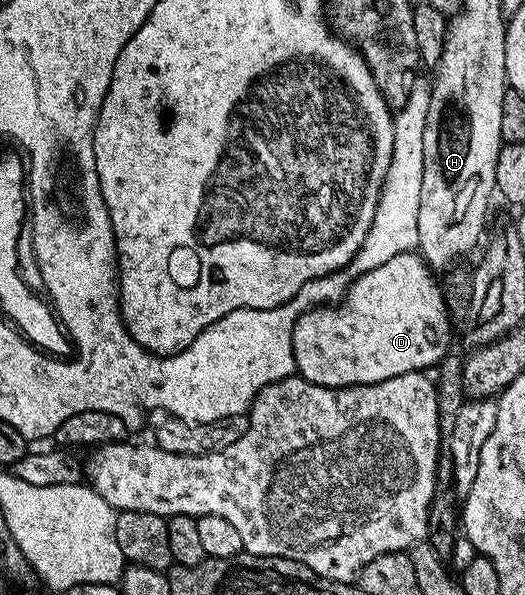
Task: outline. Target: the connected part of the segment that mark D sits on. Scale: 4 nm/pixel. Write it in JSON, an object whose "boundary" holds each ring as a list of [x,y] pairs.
{"boundary":[[[419,252],[399,253],[394,259],[386,259],[382,267],[359,274],[349,284],[347,293],[339,303],[325,303],[307,309],[292,328],[292,350],[296,373],[315,385],[331,389],[345,389],[351,385],[382,383],[382,379],[394,379],[394,375],[406,375],[428,371],[439,366],[450,351],[454,326],[448,317],[443,301],[441,282],[428,268],[428,262]]]}

